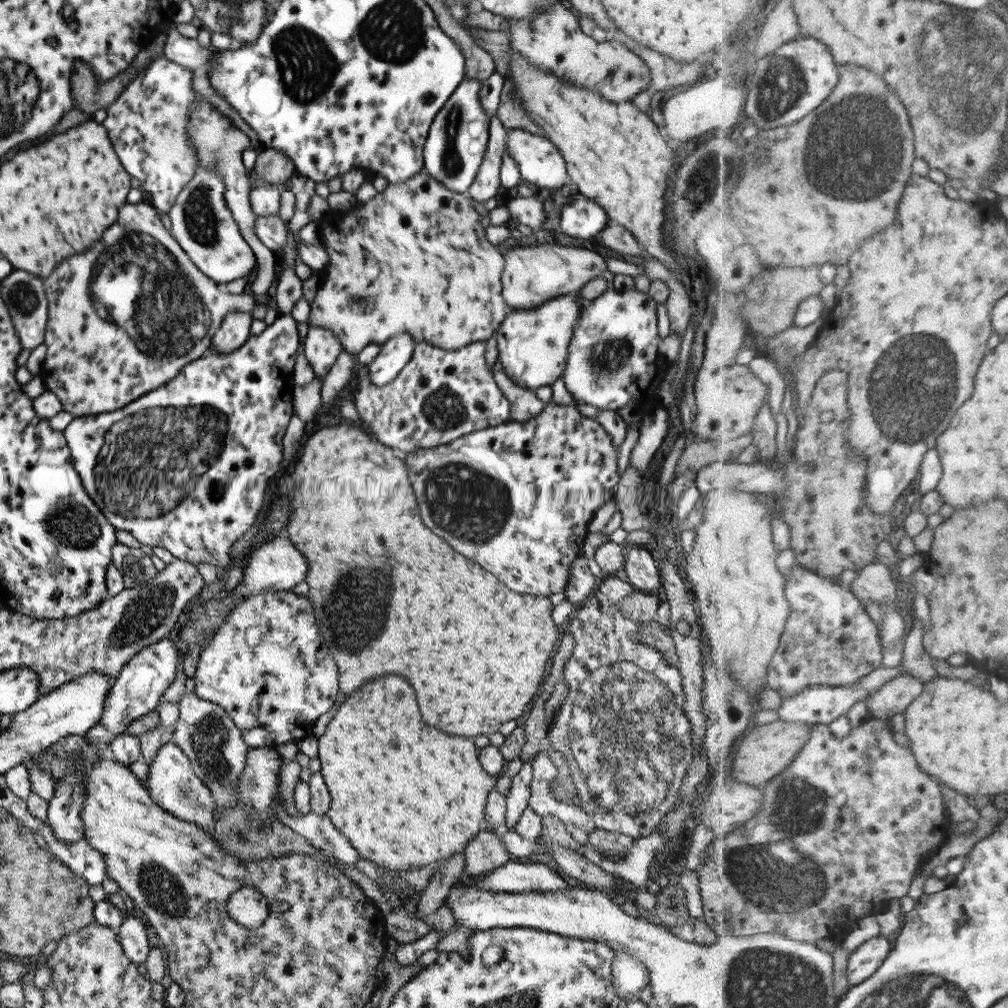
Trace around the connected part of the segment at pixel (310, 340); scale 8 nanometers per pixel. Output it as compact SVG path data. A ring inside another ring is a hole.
M313 326L303 329L301 350L314 376L325 378L341 354L342 346L330 330Z

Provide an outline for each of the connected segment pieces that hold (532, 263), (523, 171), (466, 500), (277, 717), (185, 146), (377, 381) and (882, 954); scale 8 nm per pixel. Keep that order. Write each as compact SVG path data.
M539 246L539 248L513 248L504 251L505 268L500 274L502 299L512 309L535 308L558 295L574 294L585 282L603 276L605 258L593 250L582 247Z
M520 129L506 134L504 151L514 159L522 180L539 188L563 188L568 182L564 159L551 141Z
M549 399L537 416L523 422L509 420L494 427L482 428L464 434L449 443L427 449L415 449L415 451L401 455L401 457L407 469L407 476L417 502L420 519L435 536L443 538L461 556L473 560L486 572L491 572L508 590L521 595L548 597L551 594L564 592L572 562L581 555L583 540L588 532L587 525L594 512L603 503L610 500L607 496L609 488L613 488L619 482L617 453L617 447L613 445L607 432L595 420L582 416L575 405L559 405Z
M291 590L258 593L236 607L217 631L199 652L192 677L195 696L220 707L250 748L276 748L312 736L315 720L334 708L339 682L337 666L322 646L310 601Z
M159 54L145 66L145 70L141 70L125 86L123 93L105 110L107 116L101 122L101 127L106 131L107 139L111 142L121 167L134 181L134 185L142 190L147 198L147 203L155 208L157 214L169 212L169 207L175 201L179 191L195 174L195 148L191 146L191 142L186 140L188 107L197 96L191 87L192 77L191 69L179 66L171 60L167 60L163 54Z
M397 334L386 340L380 345L375 358L366 365L367 380L373 386L383 386L391 382L409 362L413 347L415 347L415 342L407 334Z
M881 934L850 953L847 960L849 983L858 985L872 978L892 952L891 942Z

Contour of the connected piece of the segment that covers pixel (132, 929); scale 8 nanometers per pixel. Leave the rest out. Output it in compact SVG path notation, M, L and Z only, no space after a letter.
M124 917L116 930L123 954L133 963L143 963L150 950L144 924L135 917Z

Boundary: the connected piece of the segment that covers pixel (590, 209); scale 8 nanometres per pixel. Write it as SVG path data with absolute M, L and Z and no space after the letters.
M575 192L561 208L559 230L565 236L588 240L600 234L608 225L608 218L599 204Z

